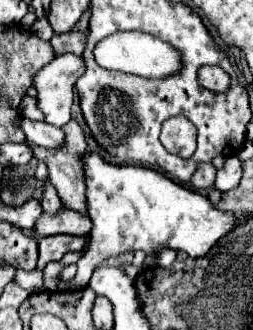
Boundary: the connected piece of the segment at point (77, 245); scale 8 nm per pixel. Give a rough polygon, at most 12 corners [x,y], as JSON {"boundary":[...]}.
{"boundary":[[45,236],[39,240],[39,268],[57,262],[67,250],[81,250],[83,236]]}

